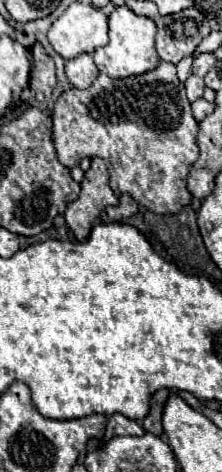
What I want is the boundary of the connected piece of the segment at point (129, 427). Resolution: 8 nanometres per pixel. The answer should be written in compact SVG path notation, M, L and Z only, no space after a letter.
M113 414L109 416L109 424L107 424L107 434L105 438L113 438L113 436L143 436L145 430L139 422L125 418L123 414Z

